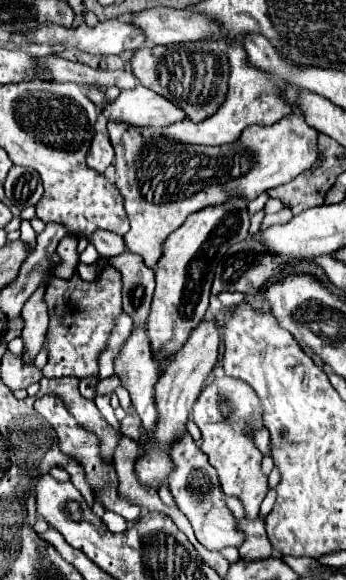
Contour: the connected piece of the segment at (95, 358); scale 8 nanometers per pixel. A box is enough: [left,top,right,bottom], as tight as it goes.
[43,265,121,377]

